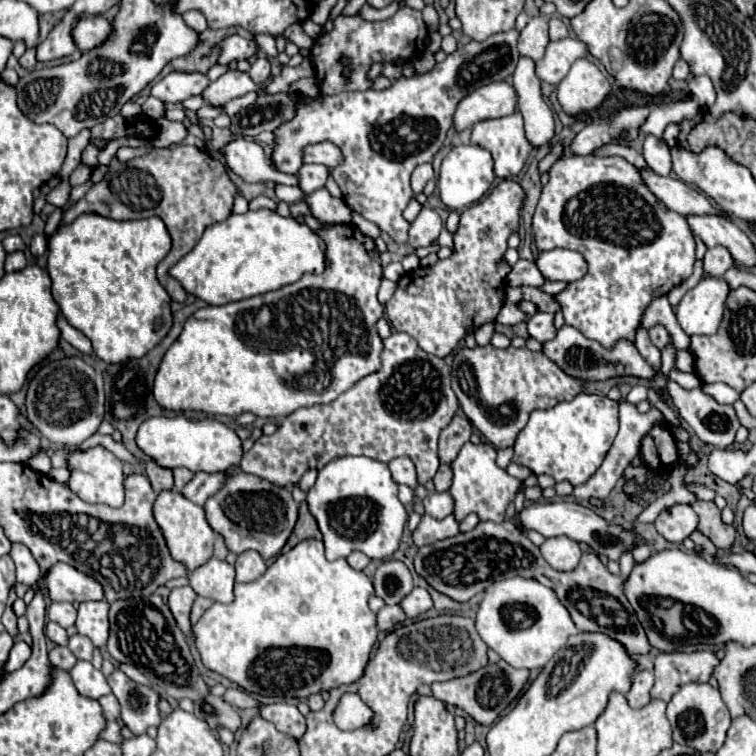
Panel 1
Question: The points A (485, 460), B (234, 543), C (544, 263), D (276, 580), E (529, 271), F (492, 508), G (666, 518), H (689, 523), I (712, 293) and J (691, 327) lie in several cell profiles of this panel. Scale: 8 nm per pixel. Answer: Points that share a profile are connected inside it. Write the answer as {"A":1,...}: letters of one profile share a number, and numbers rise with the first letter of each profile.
{"A":1,"B":2,"C":3,"D":4,"E":5,"F":1,"G":6,"H":6,"I":7,"J":7}

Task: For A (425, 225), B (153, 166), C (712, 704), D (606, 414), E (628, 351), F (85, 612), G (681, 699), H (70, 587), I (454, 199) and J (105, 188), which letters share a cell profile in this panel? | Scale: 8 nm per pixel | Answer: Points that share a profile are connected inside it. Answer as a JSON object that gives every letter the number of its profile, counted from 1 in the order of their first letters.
{"A":1,"B":2,"C":3,"D":4,"E":5,"F":6,"G":3,"H":7,"I":8,"J":2}

